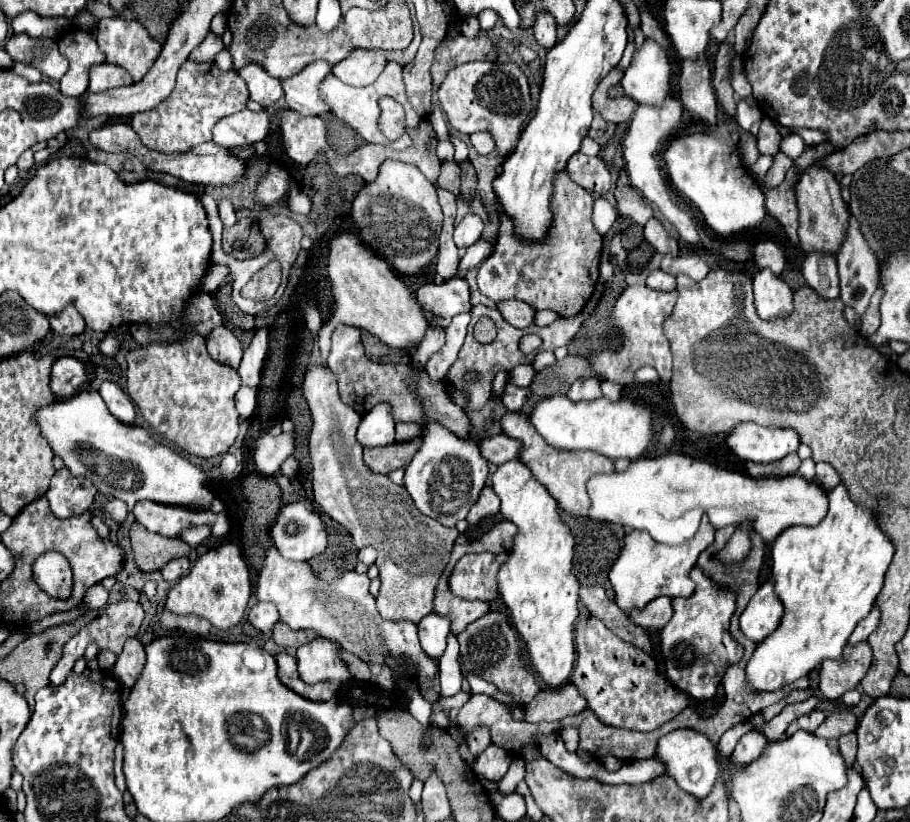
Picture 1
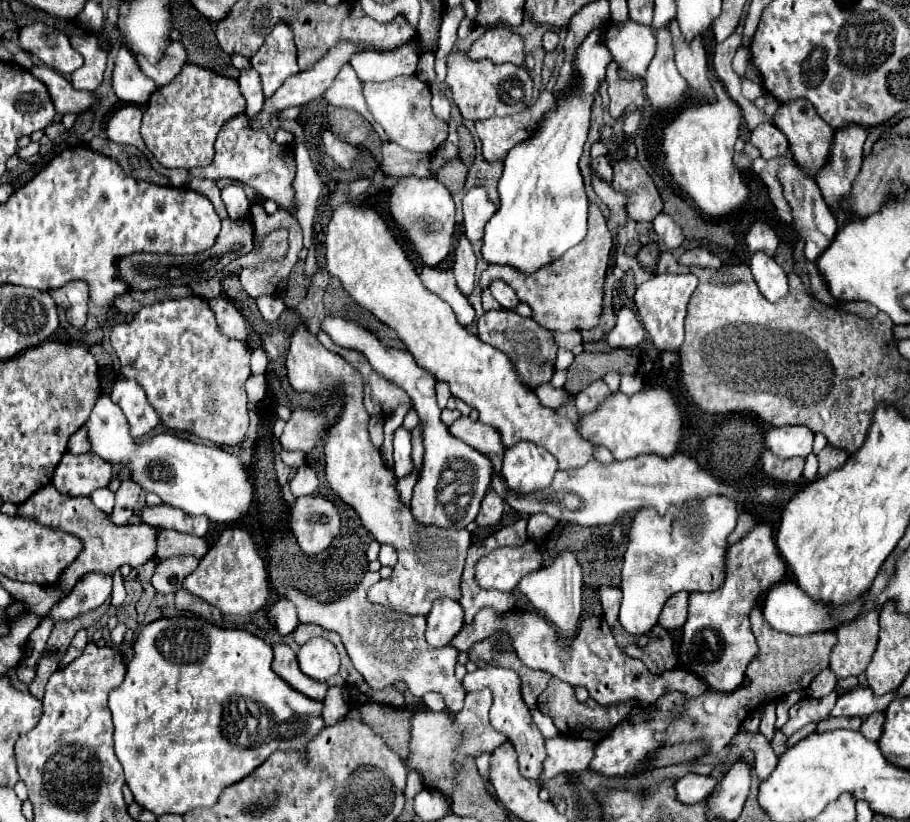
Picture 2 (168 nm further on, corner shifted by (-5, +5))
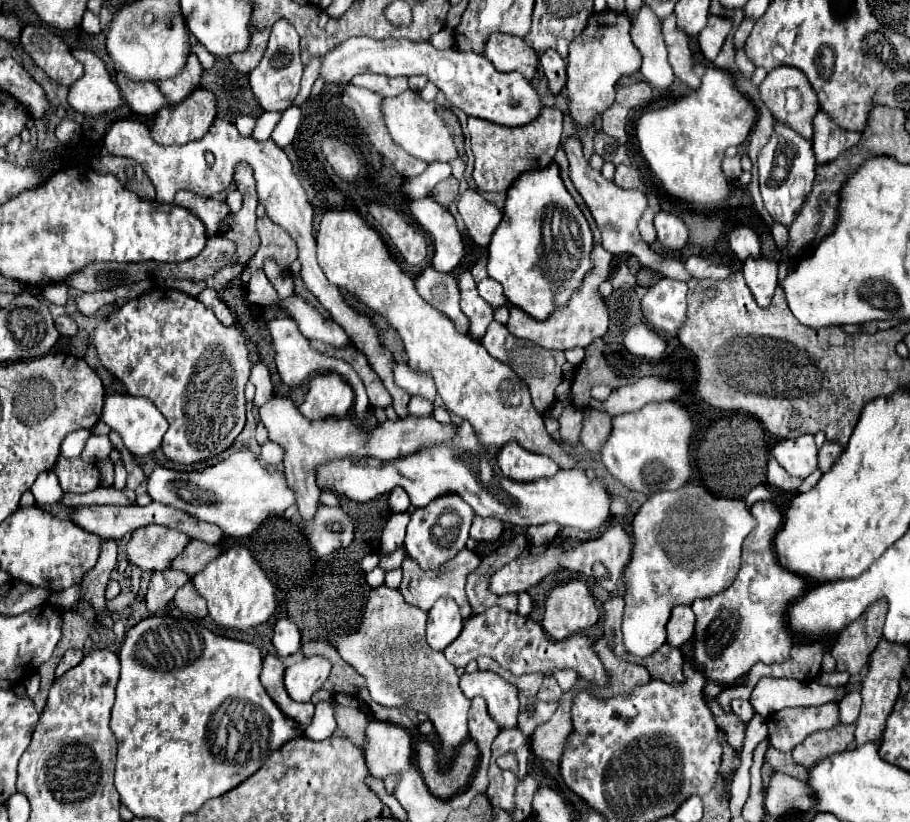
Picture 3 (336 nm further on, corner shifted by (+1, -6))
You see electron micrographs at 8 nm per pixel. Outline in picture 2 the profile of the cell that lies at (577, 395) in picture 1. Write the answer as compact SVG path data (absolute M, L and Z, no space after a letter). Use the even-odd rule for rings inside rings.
M598 380L598 382L590 384L588 388L584 388L582 392L578 392L574 398L574 404L576 404L580 416L586 416L588 412L594 412L610 394L612 392L608 390L608 386L602 380Z

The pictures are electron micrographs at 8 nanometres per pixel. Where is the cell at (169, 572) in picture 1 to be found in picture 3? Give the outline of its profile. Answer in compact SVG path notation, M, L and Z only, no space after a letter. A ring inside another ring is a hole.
M164 569L164 571L154 571L150 585L148 585L148 593L146 593L146 607L150 613L156 613L158 609L164 609L174 593L184 587L190 581L190 577L182 571L174 571L174 569Z

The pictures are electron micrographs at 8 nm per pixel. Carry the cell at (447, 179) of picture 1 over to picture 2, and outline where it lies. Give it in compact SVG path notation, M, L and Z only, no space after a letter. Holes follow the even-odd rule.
M454 158L436 174L436 180L442 182L450 190L450 194L458 194L464 188L466 174L468 174L468 168L462 164L460 158Z

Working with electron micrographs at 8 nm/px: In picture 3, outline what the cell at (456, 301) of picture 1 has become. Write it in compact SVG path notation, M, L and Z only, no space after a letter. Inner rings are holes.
M426 267L416 279L416 291L432 307L448 315L460 333L468 333L468 319L458 305L458 285L450 273L438 273L432 267Z

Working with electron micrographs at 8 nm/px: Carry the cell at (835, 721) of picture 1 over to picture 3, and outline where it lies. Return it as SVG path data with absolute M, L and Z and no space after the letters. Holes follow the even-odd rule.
M836 725L828 731L808 735L798 747L794 747L794 761L806 767L820 757L850 749L850 745L854 743L854 729L854 725Z

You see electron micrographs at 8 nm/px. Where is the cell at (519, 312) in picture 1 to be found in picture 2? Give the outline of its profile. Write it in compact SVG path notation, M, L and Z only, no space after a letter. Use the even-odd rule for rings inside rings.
M492 280L490 282L490 292L492 292L492 296L506 308L506 310L512 310L512 308L516 308L518 306L518 296L516 296L516 292L504 282L504 280Z

